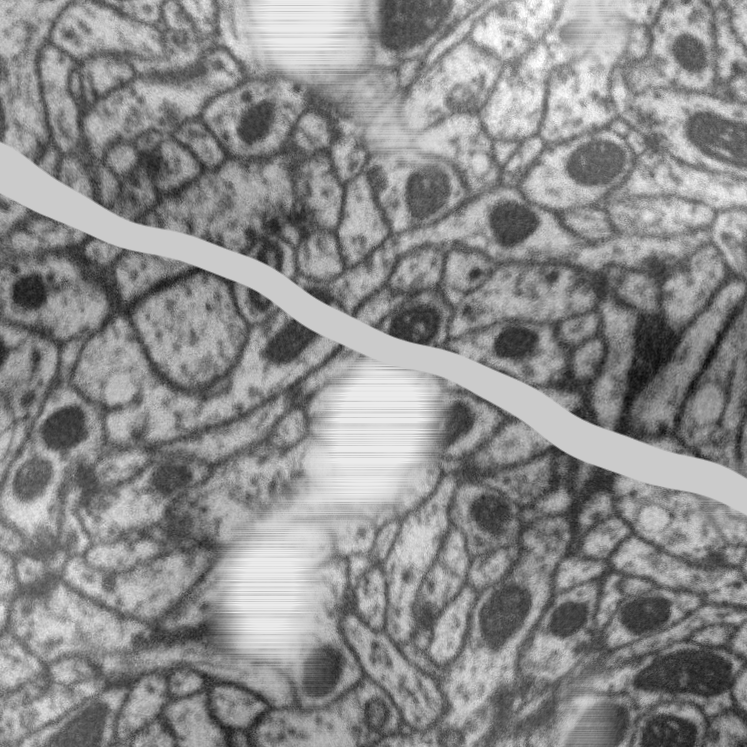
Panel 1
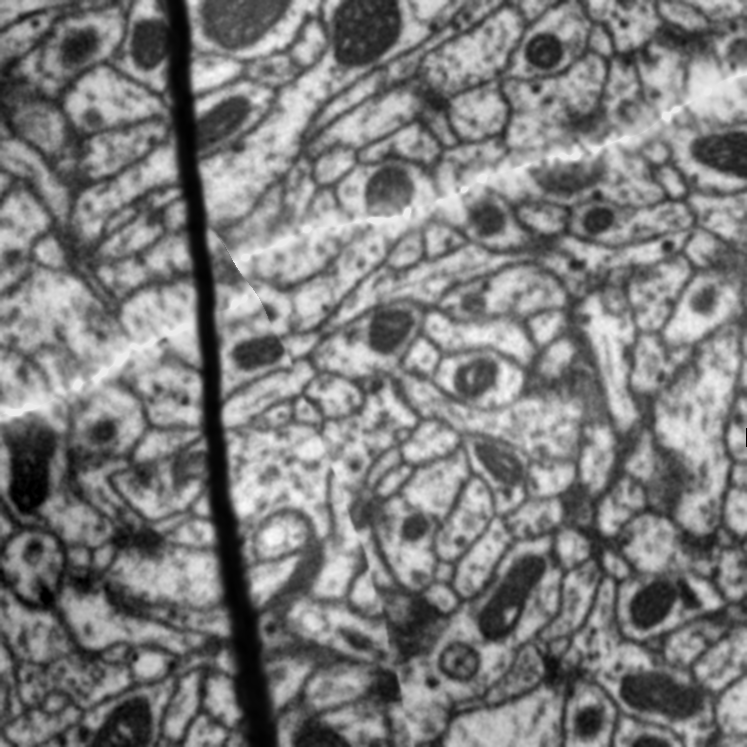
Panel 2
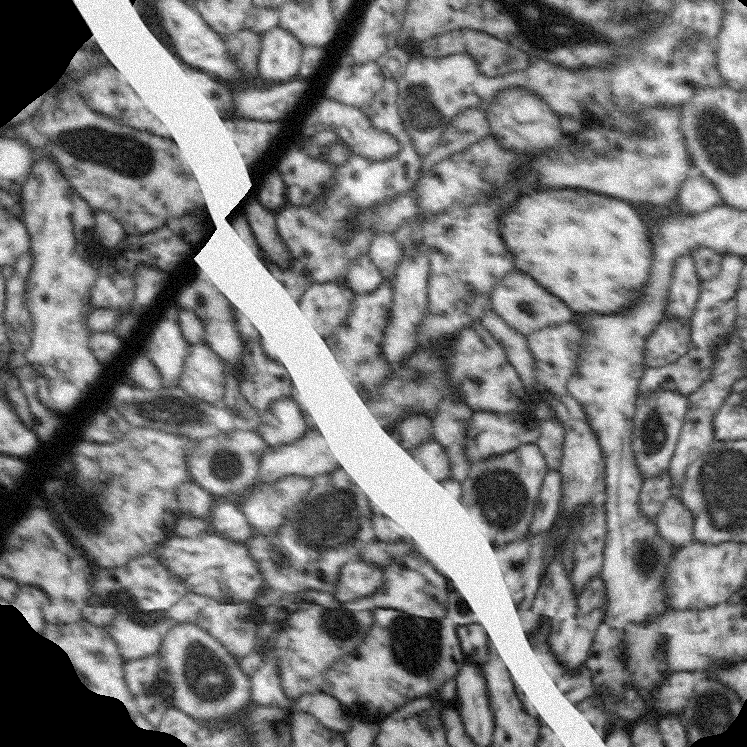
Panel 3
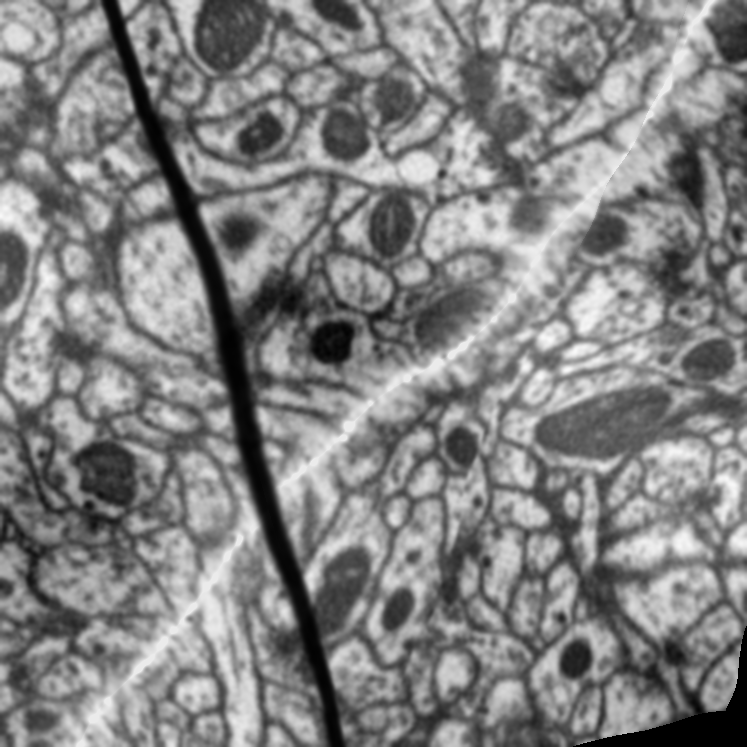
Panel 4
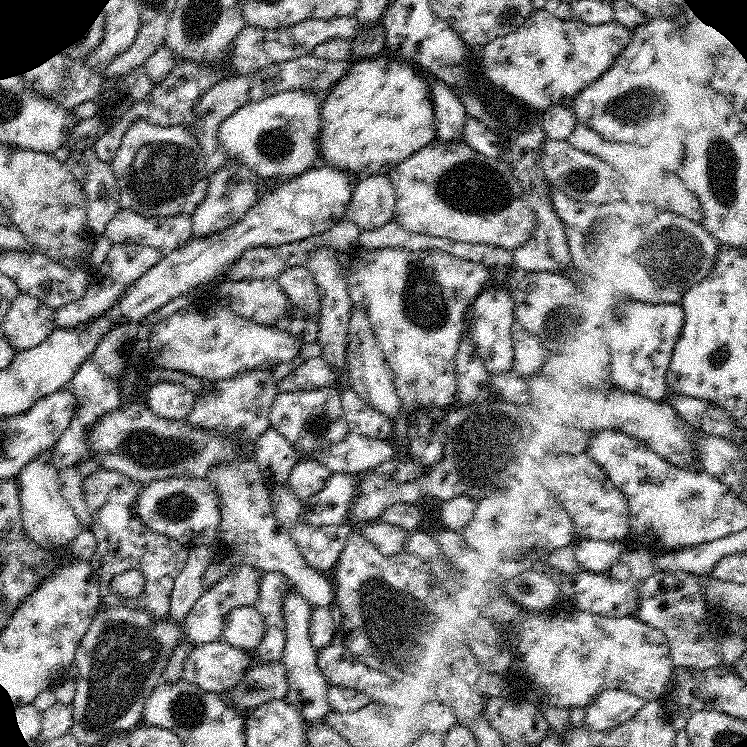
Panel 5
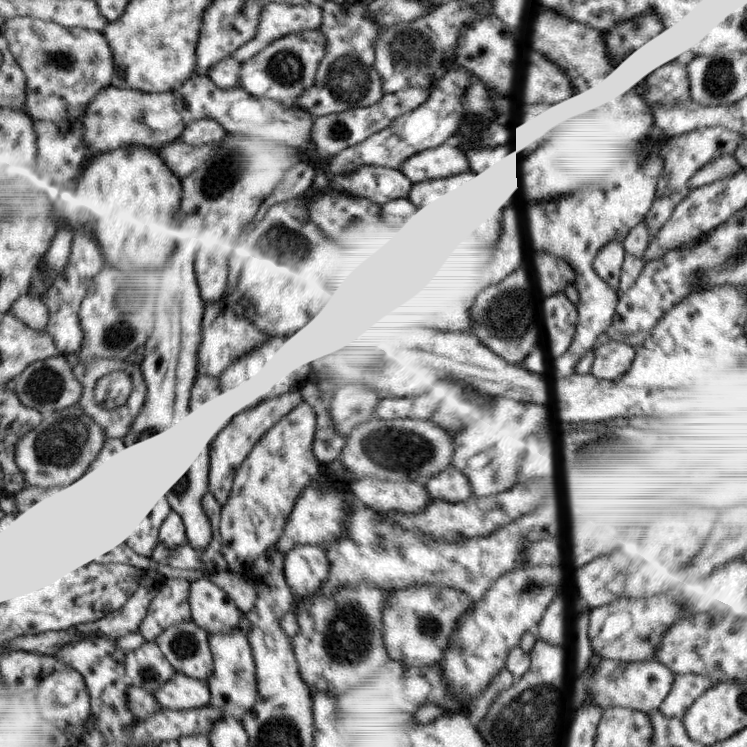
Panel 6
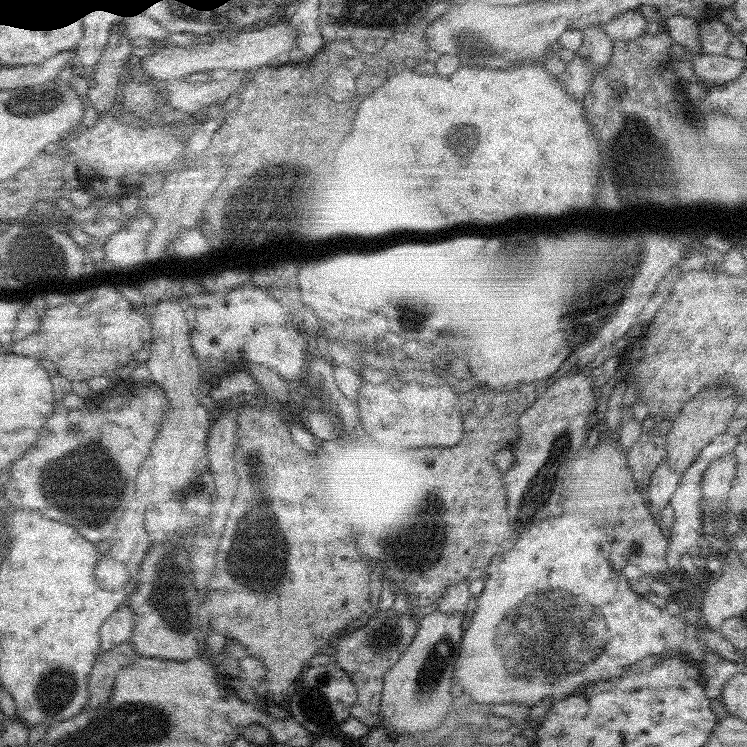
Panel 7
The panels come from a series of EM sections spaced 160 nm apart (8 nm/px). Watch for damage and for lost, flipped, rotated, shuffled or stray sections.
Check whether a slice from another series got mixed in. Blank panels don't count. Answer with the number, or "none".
7

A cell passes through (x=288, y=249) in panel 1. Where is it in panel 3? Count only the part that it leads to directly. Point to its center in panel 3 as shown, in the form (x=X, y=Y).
(x=523, y=303)

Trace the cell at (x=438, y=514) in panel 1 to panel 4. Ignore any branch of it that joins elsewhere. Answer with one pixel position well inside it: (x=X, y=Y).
(x=412, y=591)

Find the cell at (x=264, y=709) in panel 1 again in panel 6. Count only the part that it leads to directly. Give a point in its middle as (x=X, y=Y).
(x=186, y=693)

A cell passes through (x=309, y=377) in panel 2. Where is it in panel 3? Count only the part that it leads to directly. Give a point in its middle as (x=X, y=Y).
(x=361, y=277)

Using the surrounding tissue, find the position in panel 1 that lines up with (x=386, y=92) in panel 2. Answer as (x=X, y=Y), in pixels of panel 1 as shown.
(x=425, y=74)

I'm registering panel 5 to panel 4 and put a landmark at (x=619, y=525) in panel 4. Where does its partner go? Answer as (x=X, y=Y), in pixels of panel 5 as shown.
(x=321, y=708)

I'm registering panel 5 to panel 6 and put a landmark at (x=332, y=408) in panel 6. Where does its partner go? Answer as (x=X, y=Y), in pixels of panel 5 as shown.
(x=321, y=357)

